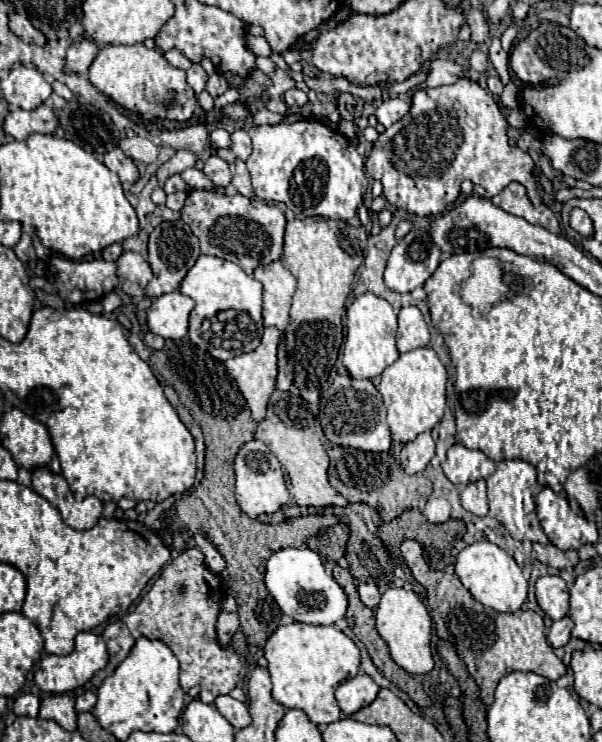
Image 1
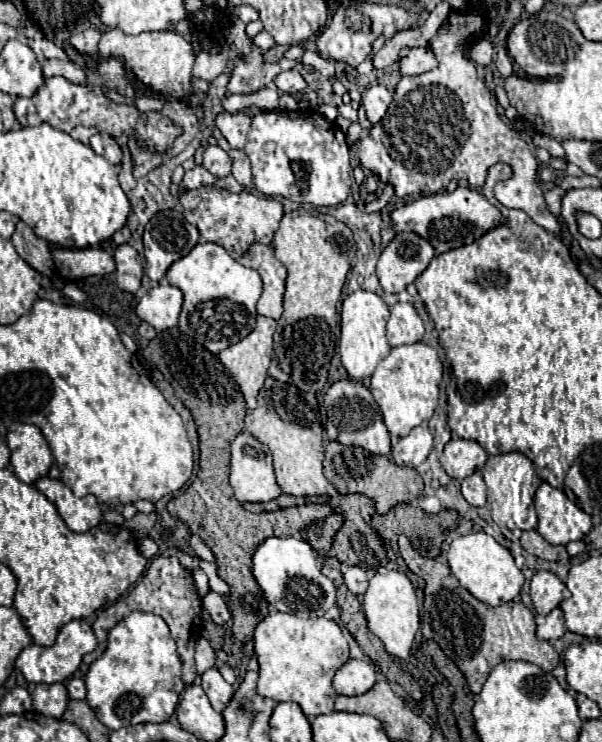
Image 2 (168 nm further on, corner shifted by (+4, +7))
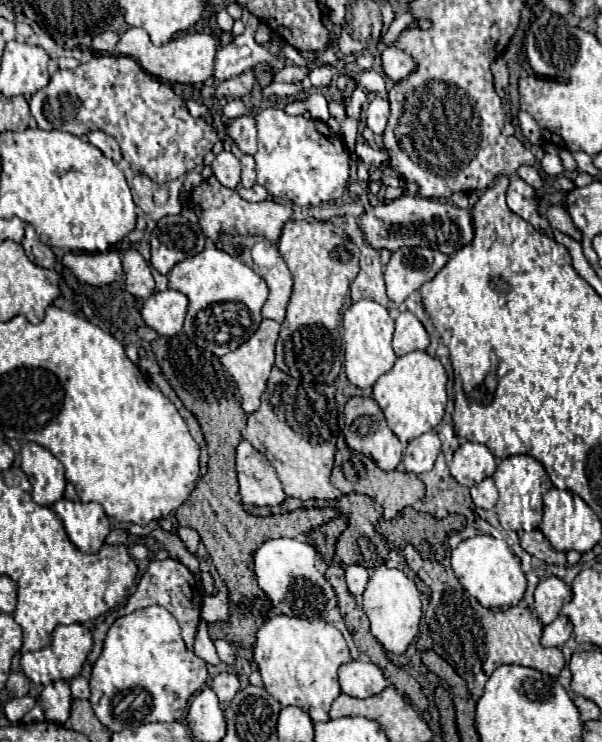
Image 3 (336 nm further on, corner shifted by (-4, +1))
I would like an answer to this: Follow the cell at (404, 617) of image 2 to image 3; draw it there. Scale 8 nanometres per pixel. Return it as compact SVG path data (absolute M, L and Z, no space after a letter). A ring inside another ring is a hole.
M379 565L369 575L369 583L363 593L363 611L369 617L371 633L377 637L377 641L387 651L401 655L413 643L419 631L421 593L401 569L389 569L385 565Z

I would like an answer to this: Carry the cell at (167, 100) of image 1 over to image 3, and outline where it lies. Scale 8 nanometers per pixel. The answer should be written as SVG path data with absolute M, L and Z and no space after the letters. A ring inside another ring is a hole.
M131 27L125 35L121 35L117 43L117 53L139 61L139 65L153 77L165 79L169 83L195 85L195 83L205 83L209 77L213 77L213 59L217 53L217 43L207 33L185 33L171 39L165 45L155 47L143 29Z

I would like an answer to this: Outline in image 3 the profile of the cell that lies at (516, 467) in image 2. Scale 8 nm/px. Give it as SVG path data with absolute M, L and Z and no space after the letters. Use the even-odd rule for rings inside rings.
M511 455L499 461L493 481L499 489L499 501L495 513L505 529L531 531L540 526L543 515L543 495L553 487L543 465L531 455Z

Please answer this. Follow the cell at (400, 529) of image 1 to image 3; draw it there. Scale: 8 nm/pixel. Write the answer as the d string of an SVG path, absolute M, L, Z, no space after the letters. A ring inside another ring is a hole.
M413 507L403 509L399 517L385 521L381 519L381 535L391 543L403 548L413 545L423 559L441 561L447 549L447 531L443 529L441 519L419 513Z

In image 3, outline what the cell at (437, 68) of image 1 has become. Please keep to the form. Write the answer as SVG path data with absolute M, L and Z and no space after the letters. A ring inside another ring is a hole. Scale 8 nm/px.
M395 47L383 49L381 65L383 65L383 73L395 83L401 81L403 77L407 77L407 73L411 73L411 69L415 69L415 61L411 61L411 57L407 57L407 53L403 53Z

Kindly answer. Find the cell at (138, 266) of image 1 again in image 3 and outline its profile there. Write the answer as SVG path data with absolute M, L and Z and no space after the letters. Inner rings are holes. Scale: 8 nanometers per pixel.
M131 247L129 251L124 252L122 267L125 271L125 287L131 295L139 299L147 299L153 295L155 281L153 281L151 269L137 249Z

